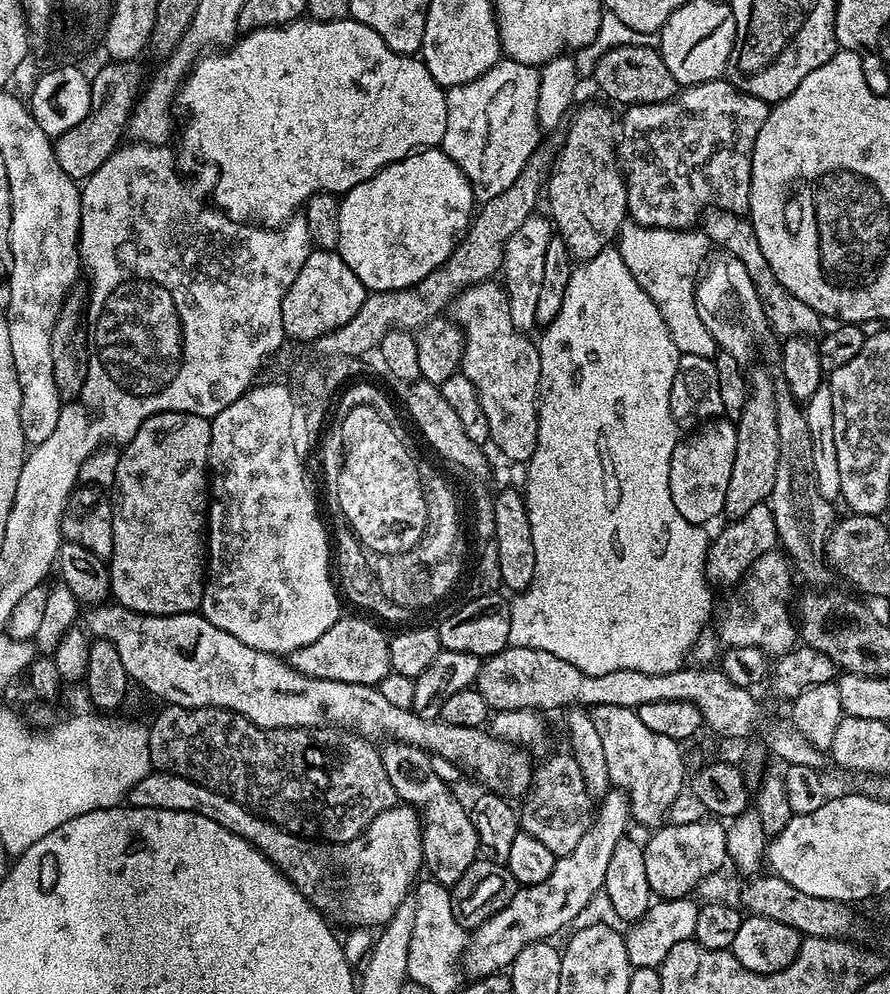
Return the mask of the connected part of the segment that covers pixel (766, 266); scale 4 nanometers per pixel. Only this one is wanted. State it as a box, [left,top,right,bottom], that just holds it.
[702,208,822,338]

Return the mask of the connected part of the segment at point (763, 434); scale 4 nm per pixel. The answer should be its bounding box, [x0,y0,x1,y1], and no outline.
[723,368,780,521]

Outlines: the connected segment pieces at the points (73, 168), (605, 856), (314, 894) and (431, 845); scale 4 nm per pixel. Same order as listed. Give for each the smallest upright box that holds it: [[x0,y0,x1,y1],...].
[[53,61,144,180],[462,790,631,978],[126,770,333,914],[380,742,480,886]]

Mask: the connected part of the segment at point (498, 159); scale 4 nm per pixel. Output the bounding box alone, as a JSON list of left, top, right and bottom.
[442,58,542,190]

